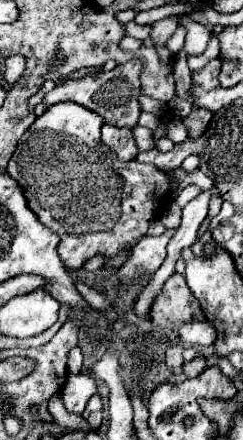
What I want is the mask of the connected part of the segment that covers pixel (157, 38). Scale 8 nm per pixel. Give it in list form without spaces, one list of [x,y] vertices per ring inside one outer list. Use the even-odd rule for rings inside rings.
[[[167,16],[165,20],[153,24],[153,30],[151,30],[151,40],[155,42],[155,48],[161,56],[161,60],[165,60],[165,62],[173,60],[173,54],[169,50],[165,50],[165,42],[175,32],[175,28],[177,28],[177,16]]]

